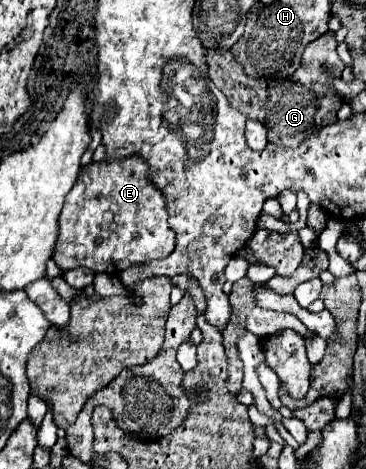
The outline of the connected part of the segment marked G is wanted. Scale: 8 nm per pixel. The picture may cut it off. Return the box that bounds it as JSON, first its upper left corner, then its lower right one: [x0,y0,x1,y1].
[208,32,344,146]

